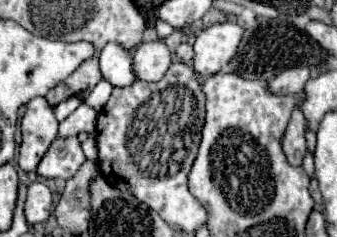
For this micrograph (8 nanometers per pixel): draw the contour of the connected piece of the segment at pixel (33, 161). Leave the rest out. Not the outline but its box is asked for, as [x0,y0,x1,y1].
[17,97,59,171]

